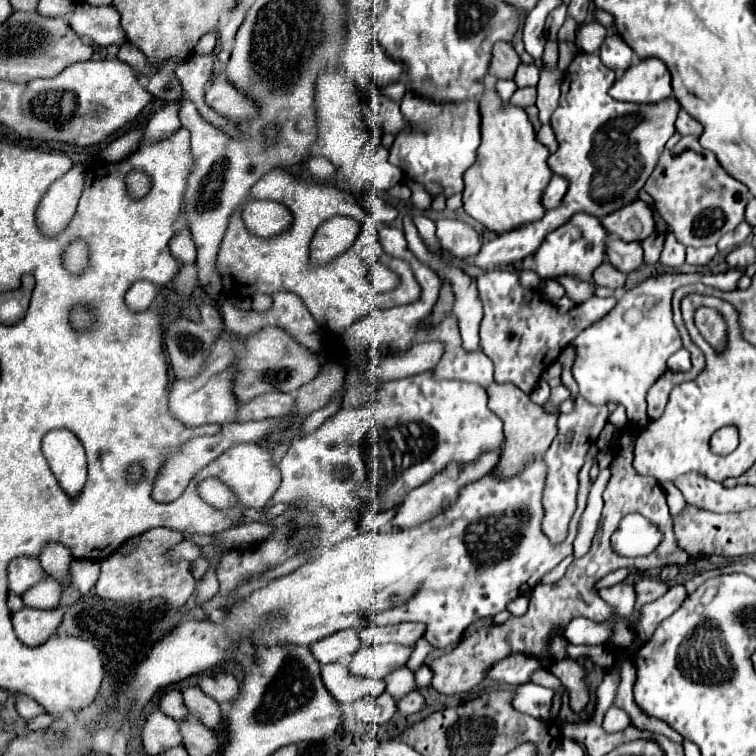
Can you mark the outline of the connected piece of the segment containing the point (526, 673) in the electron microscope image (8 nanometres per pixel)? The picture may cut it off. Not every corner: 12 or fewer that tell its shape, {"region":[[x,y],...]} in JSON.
{"region":[[512,655],[488,677],[516,687],[544,665],[536,657]]}

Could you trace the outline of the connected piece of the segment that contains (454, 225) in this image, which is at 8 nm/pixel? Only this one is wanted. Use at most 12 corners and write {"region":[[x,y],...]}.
{"region":[[460,219],[436,221],[440,243],[454,255],[476,255],[478,231]]}

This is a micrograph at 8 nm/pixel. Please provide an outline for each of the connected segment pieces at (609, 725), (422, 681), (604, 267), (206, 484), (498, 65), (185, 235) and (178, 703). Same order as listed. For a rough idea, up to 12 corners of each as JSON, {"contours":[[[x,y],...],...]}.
{"contours":[[[610,707],[604,717],[606,731],[620,731],[630,725],[628,715]],[[430,665],[416,671],[416,683],[428,687],[434,673]],[[602,263],[596,269],[596,285],[618,289],[624,287],[626,275]],[[214,477],[202,481],[198,491],[216,509],[234,505],[232,491]],[[496,43],[490,75],[514,79],[520,57],[510,43]],[[188,227],[170,239],[182,263],[194,261],[194,241]],[[172,689],[160,699],[160,711],[184,721],[188,709],[182,693]]]}

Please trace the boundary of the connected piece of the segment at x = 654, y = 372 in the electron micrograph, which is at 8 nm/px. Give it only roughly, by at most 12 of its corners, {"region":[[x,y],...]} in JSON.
{"region":[[740,269],[660,273],[572,341],[572,375],[636,431],[646,393],[682,349],[672,293],[734,291]]}

